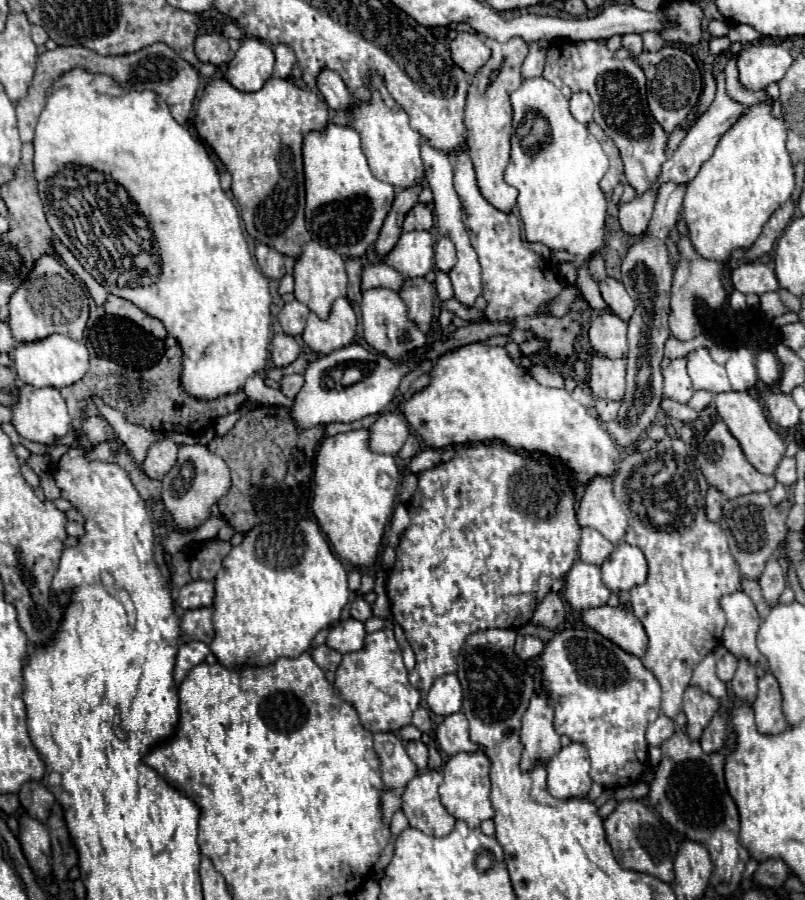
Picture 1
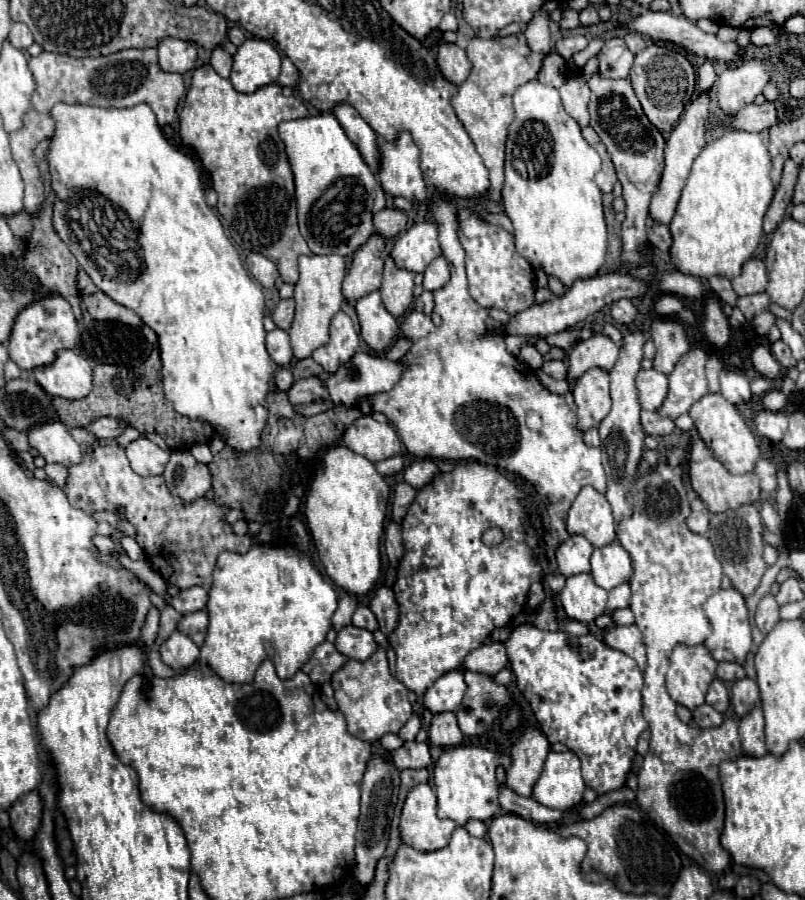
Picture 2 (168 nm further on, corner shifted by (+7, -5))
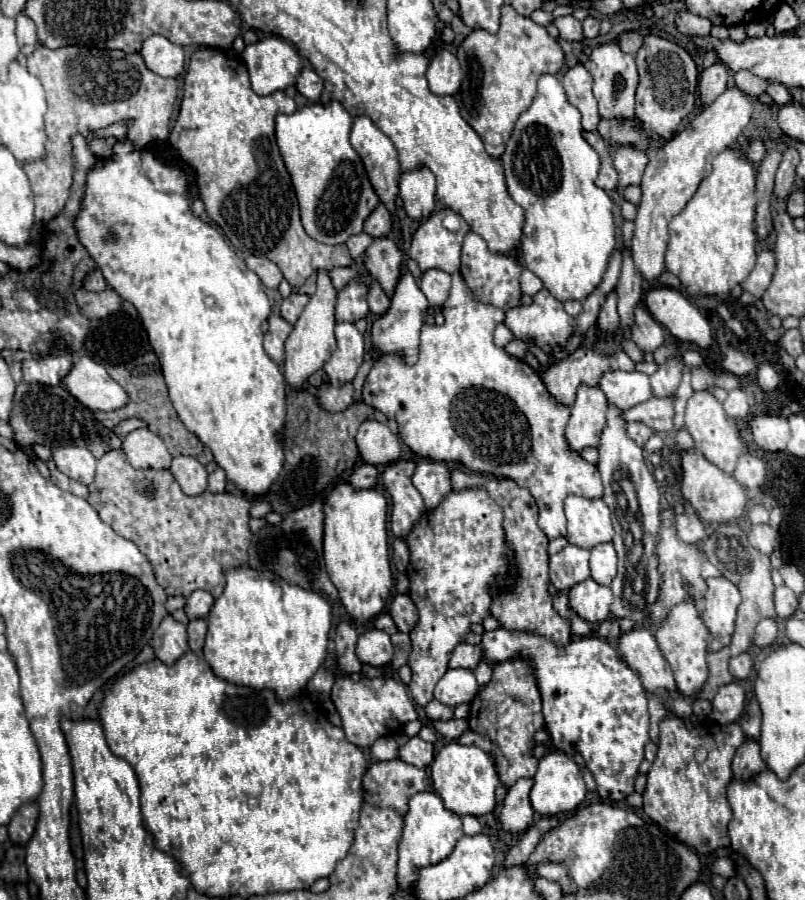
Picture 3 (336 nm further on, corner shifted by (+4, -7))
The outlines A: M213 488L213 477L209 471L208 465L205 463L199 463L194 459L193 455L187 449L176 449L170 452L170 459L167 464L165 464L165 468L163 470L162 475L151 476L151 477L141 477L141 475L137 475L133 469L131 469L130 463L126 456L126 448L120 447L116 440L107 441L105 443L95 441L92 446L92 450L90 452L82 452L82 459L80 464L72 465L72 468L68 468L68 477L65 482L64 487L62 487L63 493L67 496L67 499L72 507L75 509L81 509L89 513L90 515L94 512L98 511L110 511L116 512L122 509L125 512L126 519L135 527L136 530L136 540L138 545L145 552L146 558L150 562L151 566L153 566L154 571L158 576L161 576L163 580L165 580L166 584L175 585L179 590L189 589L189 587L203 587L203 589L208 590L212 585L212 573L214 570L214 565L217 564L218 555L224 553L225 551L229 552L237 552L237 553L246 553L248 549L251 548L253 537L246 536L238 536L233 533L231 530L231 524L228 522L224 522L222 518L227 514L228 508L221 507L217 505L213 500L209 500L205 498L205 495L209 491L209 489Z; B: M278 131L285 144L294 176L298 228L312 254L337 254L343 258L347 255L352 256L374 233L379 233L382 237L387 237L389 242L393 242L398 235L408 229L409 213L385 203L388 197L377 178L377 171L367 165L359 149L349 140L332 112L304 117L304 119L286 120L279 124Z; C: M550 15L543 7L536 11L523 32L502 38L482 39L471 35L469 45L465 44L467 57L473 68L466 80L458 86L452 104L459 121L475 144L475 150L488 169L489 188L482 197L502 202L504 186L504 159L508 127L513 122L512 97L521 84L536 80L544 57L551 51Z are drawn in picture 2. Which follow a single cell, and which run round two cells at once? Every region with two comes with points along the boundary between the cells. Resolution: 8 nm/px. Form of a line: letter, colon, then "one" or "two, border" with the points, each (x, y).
A: two, border (162, 475), (167, 488), (185, 503), (192, 502), (202, 496), (204, 497)
B: two, border (387, 207), (379, 210), (372, 217), (374, 232)
C: two, border (523, 31), (527, 46), (534, 52), (544, 56)

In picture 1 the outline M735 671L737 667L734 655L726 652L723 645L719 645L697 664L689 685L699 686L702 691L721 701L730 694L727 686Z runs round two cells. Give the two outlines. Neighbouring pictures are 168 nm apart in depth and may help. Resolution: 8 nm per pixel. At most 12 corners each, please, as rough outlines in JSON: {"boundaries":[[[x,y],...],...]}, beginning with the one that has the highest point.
{"boundaries":[[[723,645],[697,664],[689,685],[699,686],[718,701],[730,694],[716,675]],[[726,652],[719,657],[716,675],[729,683],[737,667],[734,655]]]}

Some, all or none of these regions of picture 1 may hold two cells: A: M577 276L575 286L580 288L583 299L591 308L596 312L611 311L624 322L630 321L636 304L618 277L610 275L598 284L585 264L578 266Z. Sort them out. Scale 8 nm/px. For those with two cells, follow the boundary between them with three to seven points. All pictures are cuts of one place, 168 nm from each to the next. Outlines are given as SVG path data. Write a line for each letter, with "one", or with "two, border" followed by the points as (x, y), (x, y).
A: two, border (599, 284), (598, 288), (601, 297), (611, 310)

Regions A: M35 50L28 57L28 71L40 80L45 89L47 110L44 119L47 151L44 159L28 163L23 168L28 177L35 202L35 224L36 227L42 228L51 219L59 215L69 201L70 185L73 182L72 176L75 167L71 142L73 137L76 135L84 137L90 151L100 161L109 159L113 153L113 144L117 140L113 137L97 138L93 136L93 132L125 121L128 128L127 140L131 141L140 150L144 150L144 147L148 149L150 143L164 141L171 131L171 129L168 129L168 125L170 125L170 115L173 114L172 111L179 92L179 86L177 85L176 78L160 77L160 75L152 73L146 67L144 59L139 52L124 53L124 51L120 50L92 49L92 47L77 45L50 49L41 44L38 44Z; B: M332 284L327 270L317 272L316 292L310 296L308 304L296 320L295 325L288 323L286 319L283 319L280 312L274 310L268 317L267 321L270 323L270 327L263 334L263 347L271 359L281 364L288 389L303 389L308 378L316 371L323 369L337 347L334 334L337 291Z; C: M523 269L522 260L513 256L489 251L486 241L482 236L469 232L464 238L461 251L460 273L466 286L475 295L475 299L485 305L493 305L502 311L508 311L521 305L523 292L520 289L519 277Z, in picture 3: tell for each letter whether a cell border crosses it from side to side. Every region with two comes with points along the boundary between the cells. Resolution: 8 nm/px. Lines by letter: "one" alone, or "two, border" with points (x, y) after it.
A: one
B: two, border (293, 325), (283, 342), (284, 355), (281, 364)
C: one

